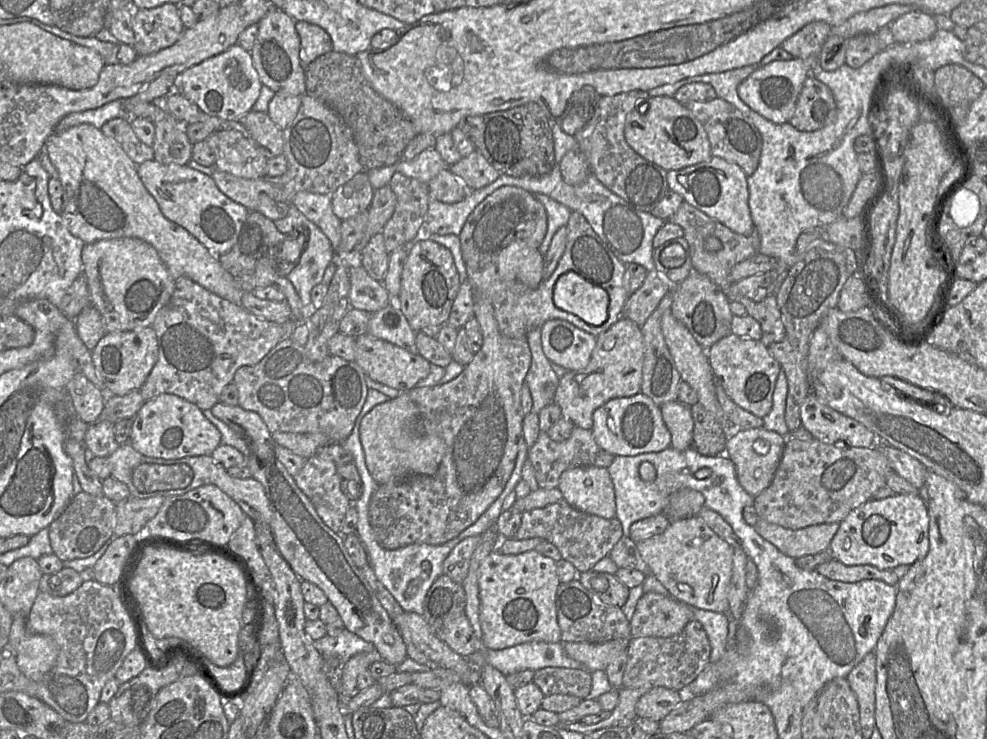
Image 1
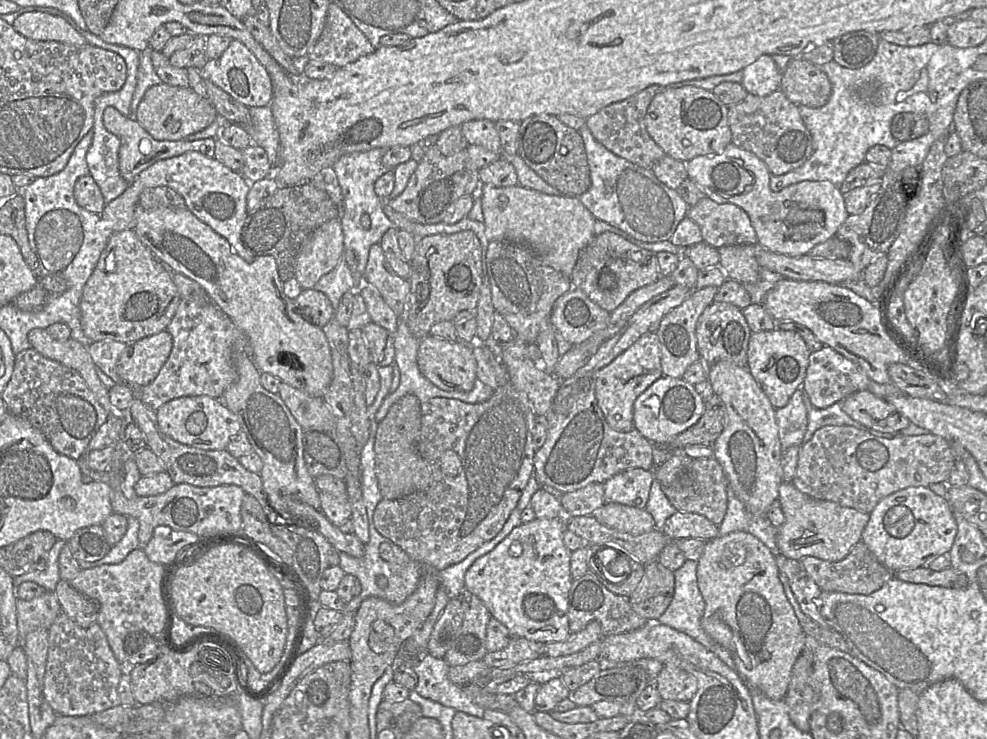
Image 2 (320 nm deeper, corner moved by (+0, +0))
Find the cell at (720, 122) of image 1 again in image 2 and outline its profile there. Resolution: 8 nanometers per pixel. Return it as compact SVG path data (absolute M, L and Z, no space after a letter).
M781 89L767 96L750 93L739 103L729 106L728 124L731 143L754 153L768 167L770 173L782 175L802 166L813 153L813 141L798 106Z

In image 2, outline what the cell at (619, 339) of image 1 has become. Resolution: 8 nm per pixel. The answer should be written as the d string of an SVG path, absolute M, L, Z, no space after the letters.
M646 332L608 365L599 370L595 397L609 426L620 432L634 429L633 406L636 398L662 376L659 342L656 333Z

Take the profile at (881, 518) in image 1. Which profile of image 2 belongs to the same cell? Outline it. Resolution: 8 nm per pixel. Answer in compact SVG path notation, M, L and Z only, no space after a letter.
M908 487L882 498L869 513L869 520L863 529L861 541L874 557L887 569L895 572L926 566L940 555L948 553L957 534L957 522L946 497L939 496L928 487Z

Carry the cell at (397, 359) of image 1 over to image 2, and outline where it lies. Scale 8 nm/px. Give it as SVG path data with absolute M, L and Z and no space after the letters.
M427 335L419 341L417 364L421 374L444 391L470 391L476 381L476 361L471 343Z

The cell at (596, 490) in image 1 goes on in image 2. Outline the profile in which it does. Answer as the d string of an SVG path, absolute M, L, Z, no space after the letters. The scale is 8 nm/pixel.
M631 468L619 472L603 482L604 503L645 508L653 480L652 470Z

